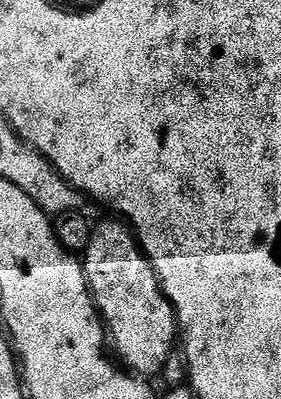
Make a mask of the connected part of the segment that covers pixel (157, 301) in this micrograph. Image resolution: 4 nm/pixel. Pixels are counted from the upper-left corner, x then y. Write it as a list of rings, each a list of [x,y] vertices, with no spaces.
[[[115,217],[108,223],[96,222],[81,262],[114,358],[136,377],[158,376],[169,353],[176,350],[179,323],[130,226]]]

